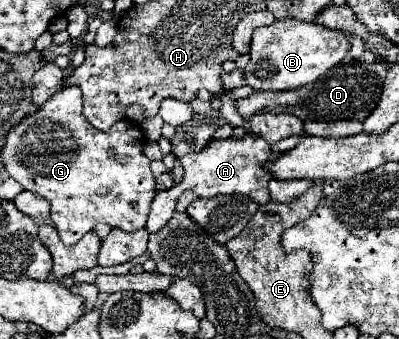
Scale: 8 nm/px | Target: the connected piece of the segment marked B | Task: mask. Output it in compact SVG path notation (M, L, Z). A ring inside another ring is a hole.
M283 19L273 25L259 27L251 41L251 59L245 67L247 85L259 91L287 91L317 81L325 71L335 67L349 51L349 41L343 31L325 29L319 23L305 23L299 19Z

